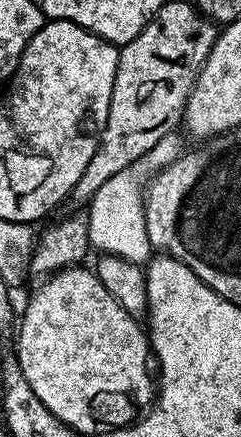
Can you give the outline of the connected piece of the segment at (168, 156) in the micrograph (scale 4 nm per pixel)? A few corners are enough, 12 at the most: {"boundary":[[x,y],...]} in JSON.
{"boundary":[[165,133],[142,161],[109,177],[85,211],[96,252],[140,265],[152,258],[145,229],[147,163],[185,150]]}

